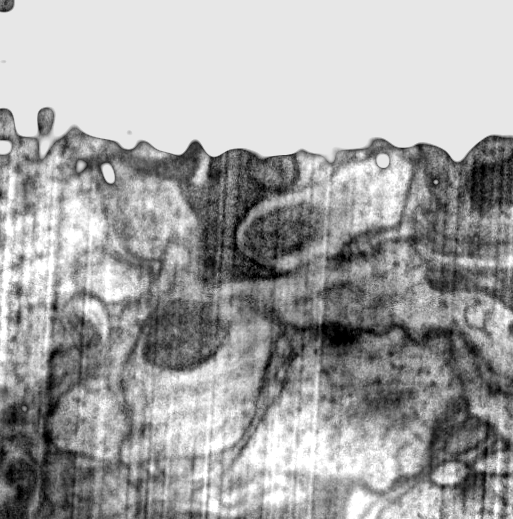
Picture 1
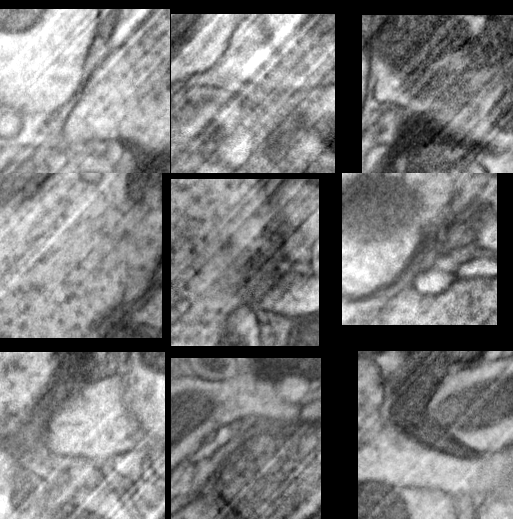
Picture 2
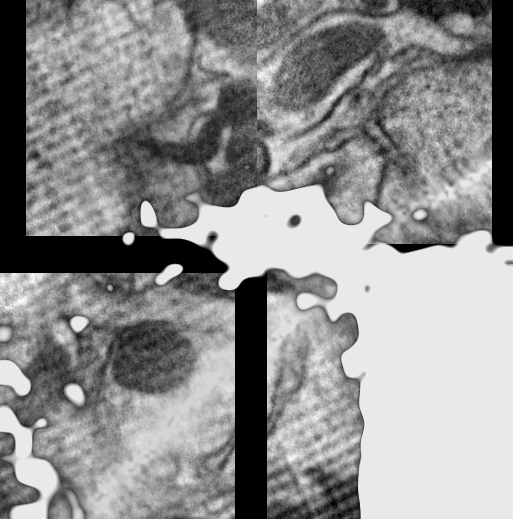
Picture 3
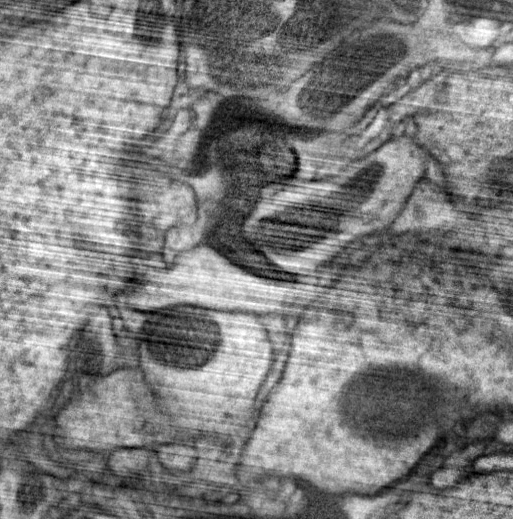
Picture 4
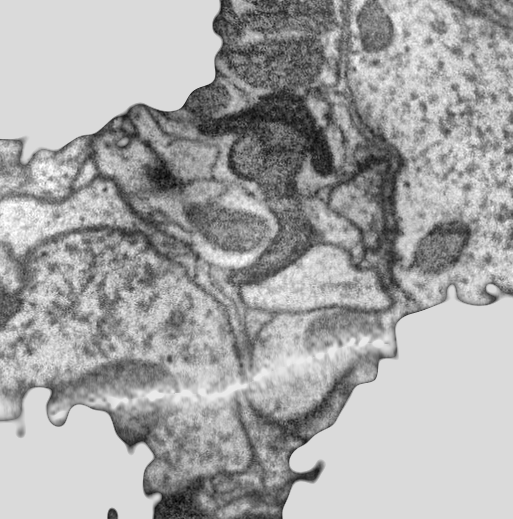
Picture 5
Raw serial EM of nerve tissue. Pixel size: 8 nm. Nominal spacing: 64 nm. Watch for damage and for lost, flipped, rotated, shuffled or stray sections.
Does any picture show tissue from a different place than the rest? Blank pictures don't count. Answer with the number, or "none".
none

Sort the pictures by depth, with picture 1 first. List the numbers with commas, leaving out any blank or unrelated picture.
1, 3, 2, 4, 5

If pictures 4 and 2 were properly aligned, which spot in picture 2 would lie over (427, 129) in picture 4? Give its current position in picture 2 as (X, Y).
(235, 486)

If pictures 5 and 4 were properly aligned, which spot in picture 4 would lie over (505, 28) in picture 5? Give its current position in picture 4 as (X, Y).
(21, 29)

